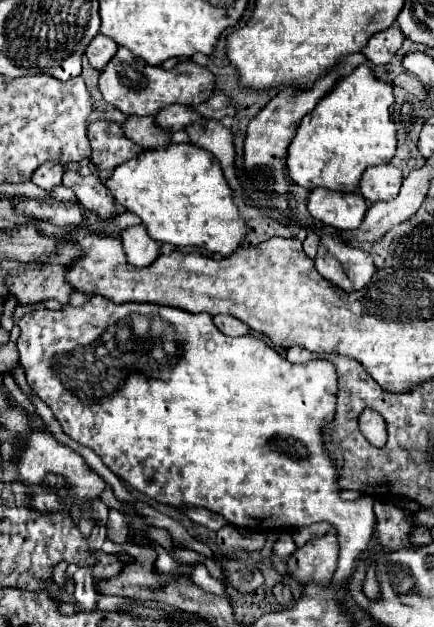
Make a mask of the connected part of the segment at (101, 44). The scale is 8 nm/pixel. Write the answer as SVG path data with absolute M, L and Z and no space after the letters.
M97 34L95 42L91 42L91 46L87 46L85 54L87 54L87 58L89 58L89 62L91 62L93 68L103 70L103 66L115 56L117 48L119 46L111 38L107 38L103 34Z

